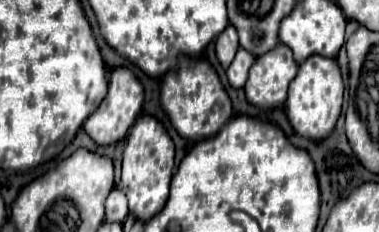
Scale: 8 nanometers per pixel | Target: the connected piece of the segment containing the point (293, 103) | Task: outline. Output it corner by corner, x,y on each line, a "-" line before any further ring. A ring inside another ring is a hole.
311,56
303,64
299,64
299,72
295,80
289,84
289,98
285,102
287,118
293,130
309,140
325,140
337,124
343,106
343,80
339,66
333,58

